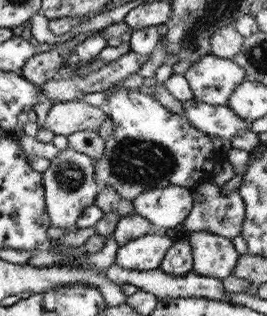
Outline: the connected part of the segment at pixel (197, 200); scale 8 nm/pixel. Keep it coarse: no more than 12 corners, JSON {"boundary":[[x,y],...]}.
{"boundary":[[205,181],[191,187],[188,231],[231,239],[240,235],[238,191]]}

